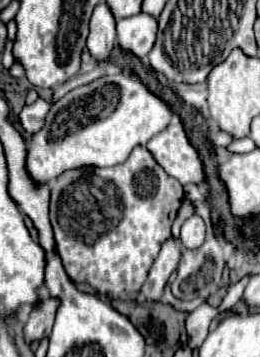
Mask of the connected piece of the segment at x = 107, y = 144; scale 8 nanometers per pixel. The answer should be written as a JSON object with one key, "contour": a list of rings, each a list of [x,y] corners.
{"contour":[[[118,73],[118,75],[100,77],[88,85],[82,85],[70,91],[68,95],[64,95],[52,105],[50,113],[46,115],[44,129],[32,135],[30,139],[26,169],[34,181],[46,183],[58,177],[60,173],[64,173],[66,169],[76,169],[76,167],[86,167],[86,165],[94,165],[94,167],[120,165],[128,159],[128,155],[132,153],[136,145],[146,145],[150,137],[166,129],[170,119],[172,119],[172,109],[160,97],[150,93],[150,89],[136,75]]]}

